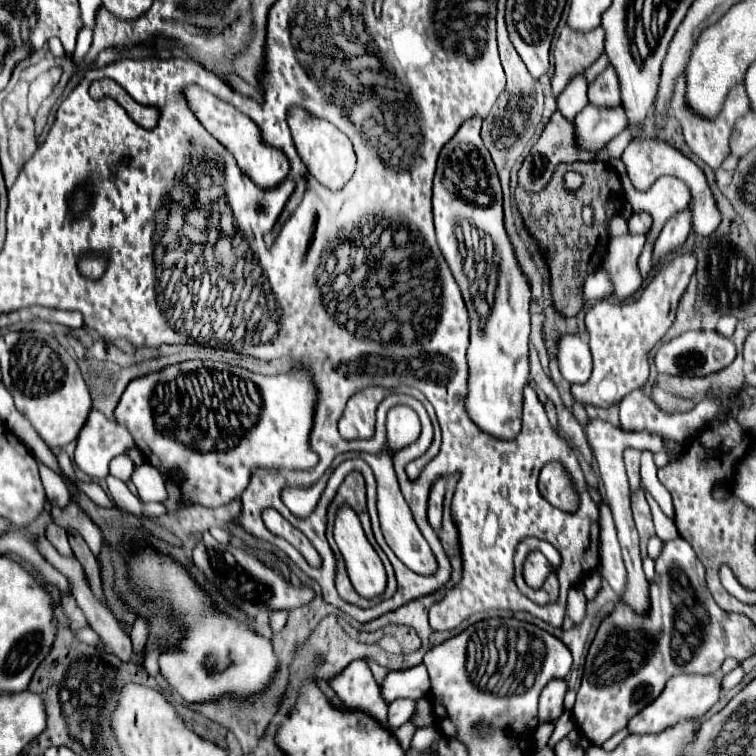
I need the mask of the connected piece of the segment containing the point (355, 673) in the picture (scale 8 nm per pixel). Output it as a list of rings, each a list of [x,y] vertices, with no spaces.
[[[364,659],[352,661],[338,677],[332,679],[334,691],[348,705],[348,709],[358,709],[374,717],[384,729],[390,729],[388,723],[388,703],[382,697],[380,685],[376,683],[368,663]]]

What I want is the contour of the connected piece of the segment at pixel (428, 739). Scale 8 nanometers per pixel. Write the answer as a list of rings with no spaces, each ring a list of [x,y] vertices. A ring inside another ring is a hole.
[[[434,723],[428,727],[422,727],[414,733],[412,749],[428,749],[428,745],[434,745],[434,741],[438,741],[440,737],[442,737],[442,733],[434,729]]]

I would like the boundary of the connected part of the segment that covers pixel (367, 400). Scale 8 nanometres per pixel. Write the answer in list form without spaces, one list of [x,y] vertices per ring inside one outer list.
[[[366,387],[350,397],[340,421],[338,429],[344,439],[370,439],[374,437],[374,415],[378,403],[390,395],[386,387]]]

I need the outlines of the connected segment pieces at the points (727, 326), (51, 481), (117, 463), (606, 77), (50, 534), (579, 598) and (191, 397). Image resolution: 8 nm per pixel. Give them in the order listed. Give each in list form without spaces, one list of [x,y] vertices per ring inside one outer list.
[[[720,317],[718,323],[716,323],[716,331],[722,333],[724,337],[732,337],[734,327],[736,327],[736,319],[734,317]]]
[[[38,461],[38,465],[40,465],[40,477],[42,477],[42,483],[44,483],[48,501],[54,507],[64,507],[70,499],[70,493],[68,493],[68,487],[64,485],[62,477],[56,475],[52,469],[48,469],[42,461]]]
[[[126,455],[114,457],[114,461],[110,463],[110,475],[122,479],[124,483],[128,483],[128,481],[130,481],[130,475],[132,475],[132,465],[134,465],[134,463],[132,463],[130,457],[126,457]]]
[[[608,65],[604,73],[600,73],[596,81],[588,85],[588,101],[590,105],[598,105],[598,107],[618,107],[620,105],[618,77],[612,65]]]
[[[50,523],[48,529],[46,529],[46,537],[48,537],[48,541],[56,547],[56,551],[58,551],[62,557],[74,557],[74,551],[72,551],[72,547],[70,547],[70,543],[68,543],[68,533],[66,533],[66,529]]]
[[[572,587],[568,593],[568,615],[574,623],[580,623],[584,617],[584,593],[580,587]]]
[[[184,361],[130,381],[118,401],[118,409],[114,409],[114,419],[130,431],[146,461],[172,479],[164,505],[170,515],[176,515],[182,509],[180,501],[184,497],[186,505],[202,507],[220,507],[240,497],[256,467],[314,469],[316,453],[308,445],[314,405],[316,391],[304,369],[268,377],[218,361]]]

